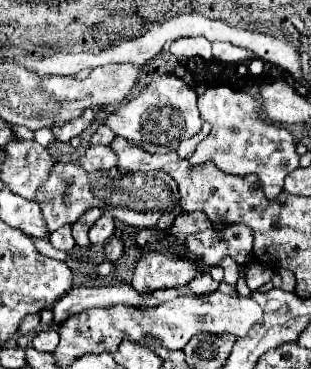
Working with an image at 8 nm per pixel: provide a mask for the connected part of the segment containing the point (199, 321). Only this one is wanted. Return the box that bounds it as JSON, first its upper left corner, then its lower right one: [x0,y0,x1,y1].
[107,291,263,349]

